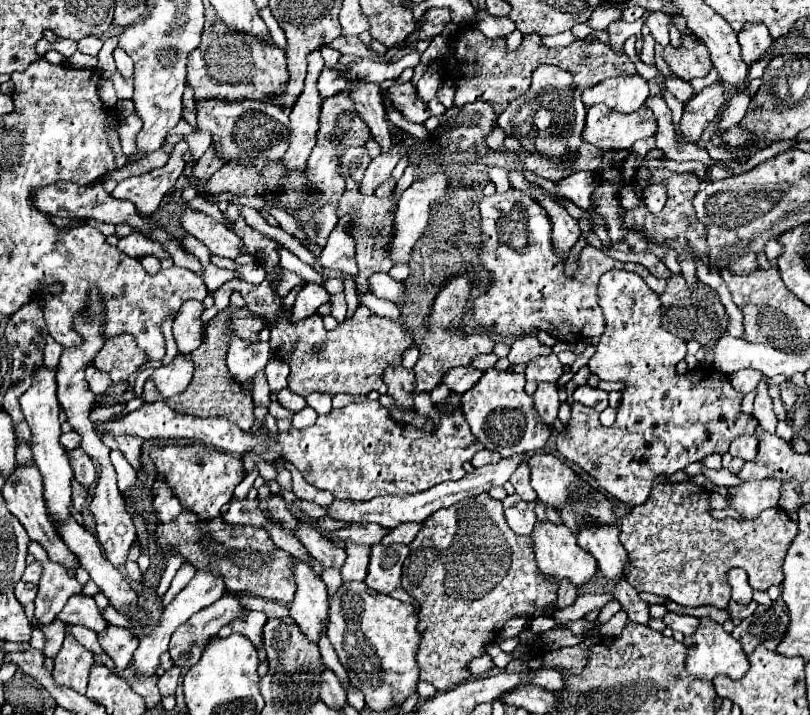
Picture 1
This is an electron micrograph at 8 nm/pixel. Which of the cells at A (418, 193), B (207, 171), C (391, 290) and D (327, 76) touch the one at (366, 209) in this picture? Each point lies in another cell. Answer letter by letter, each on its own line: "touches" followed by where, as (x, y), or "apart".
A: touches (393, 233)
B: apart
C: touches (377, 272)
D: apart

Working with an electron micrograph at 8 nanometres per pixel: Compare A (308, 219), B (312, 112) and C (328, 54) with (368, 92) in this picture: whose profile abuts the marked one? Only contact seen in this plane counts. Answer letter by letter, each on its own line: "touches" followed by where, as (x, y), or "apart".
A: touches (359, 114)
B: apart
C: apart

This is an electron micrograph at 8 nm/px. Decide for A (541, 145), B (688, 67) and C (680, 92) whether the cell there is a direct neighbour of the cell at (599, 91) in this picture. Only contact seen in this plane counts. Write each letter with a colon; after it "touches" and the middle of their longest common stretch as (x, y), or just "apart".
A: touches (582, 101)
B: apart
C: apart

